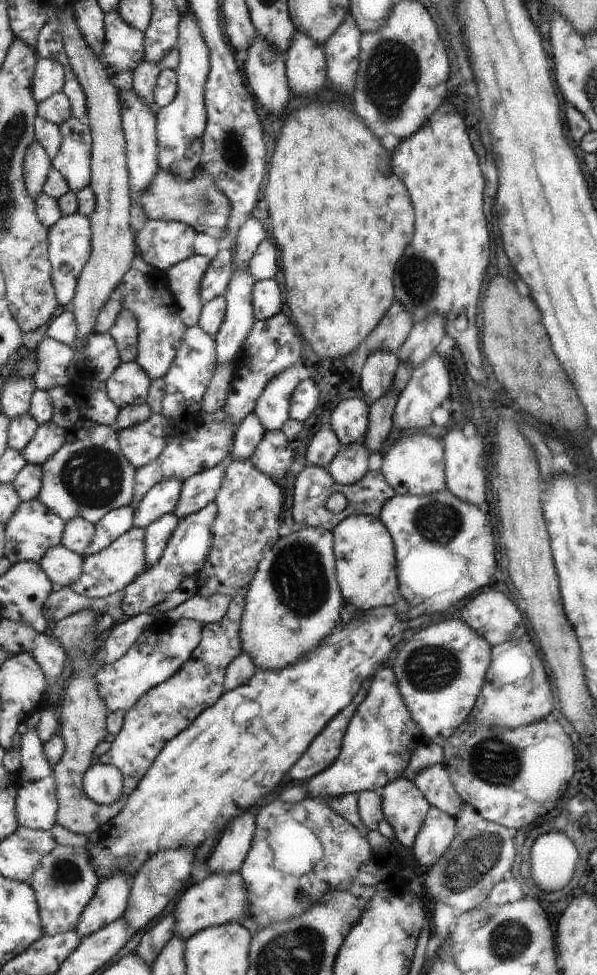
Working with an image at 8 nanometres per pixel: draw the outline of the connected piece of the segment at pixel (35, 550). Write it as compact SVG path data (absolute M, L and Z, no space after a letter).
M40 500L24 503L15 518L7 525L8 543L5 556L10 558L13 565L27 561L42 563L54 548L63 544L67 527L68 522Z

